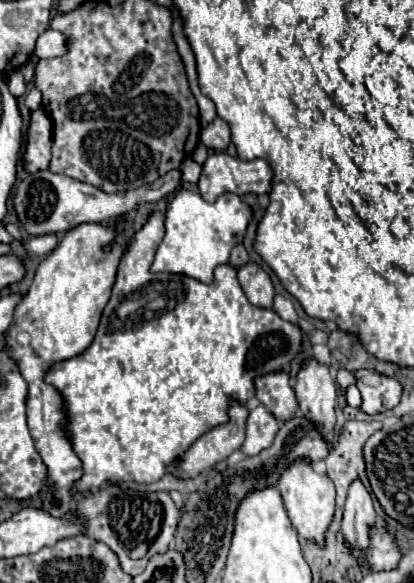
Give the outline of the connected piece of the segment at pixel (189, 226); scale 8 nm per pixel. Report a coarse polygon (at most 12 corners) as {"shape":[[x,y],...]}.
{"shape":[[180,190],[152,272],[204,284],[244,240],[238,194],[206,202]]}

